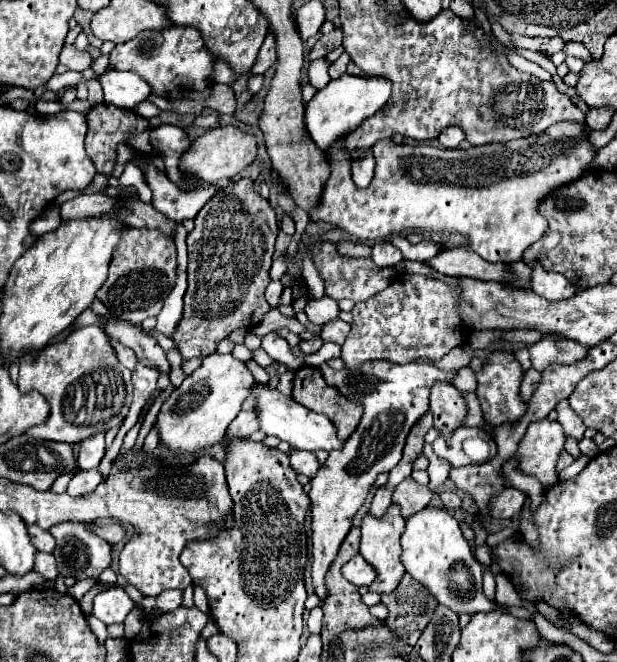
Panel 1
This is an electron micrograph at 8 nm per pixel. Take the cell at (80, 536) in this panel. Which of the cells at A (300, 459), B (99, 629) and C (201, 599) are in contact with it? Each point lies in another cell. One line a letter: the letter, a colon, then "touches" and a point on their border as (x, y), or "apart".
A: apart
B: apart
C: apart

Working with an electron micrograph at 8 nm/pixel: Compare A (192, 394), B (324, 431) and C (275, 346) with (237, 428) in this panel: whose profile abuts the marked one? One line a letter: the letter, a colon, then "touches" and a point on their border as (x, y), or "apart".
A: touches (228, 425)
B: touches (256, 419)
C: apart

